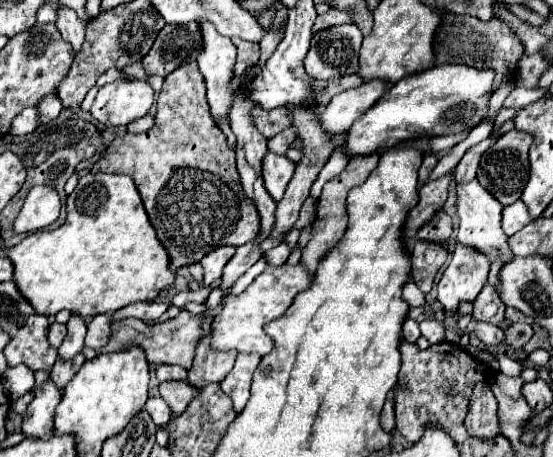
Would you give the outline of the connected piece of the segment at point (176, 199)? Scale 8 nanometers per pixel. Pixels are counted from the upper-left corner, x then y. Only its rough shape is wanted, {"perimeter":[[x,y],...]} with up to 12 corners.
{"perimeter":[[197,62],[155,126],[93,166],[127,174],[173,272],[259,232]]}

